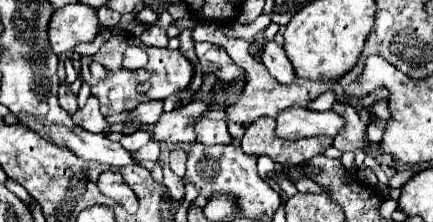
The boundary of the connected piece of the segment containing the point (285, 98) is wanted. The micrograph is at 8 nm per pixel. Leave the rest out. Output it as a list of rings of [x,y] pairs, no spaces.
[[[199,23],[199,25],[193,27],[193,33],[191,33],[191,35],[193,35],[195,41],[209,41],[209,43],[221,45],[221,49],[225,49],[225,51],[231,55],[231,59],[233,59],[237,65],[241,65],[241,67],[245,69],[245,73],[247,73],[247,83],[249,83],[249,85],[245,85],[245,89],[243,89],[243,93],[241,93],[241,99],[235,101],[235,103],[231,103],[231,105],[225,109],[227,119],[233,121],[233,123],[249,125],[249,123],[257,121],[259,117],[273,117],[273,119],[275,119],[275,117],[279,115],[279,111],[283,111],[283,109],[287,109],[287,107],[293,107],[293,105],[307,107],[307,103],[311,103],[317,95],[329,91],[329,89],[335,85],[335,81],[329,81],[329,83],[323,85],[323,83],[319,83],[319,81],[307,81],[307,79],[295,79],[291,85],[281,85],[279,81],[275,81],[275,79],[269,75],[269,71],[265,69],[265,65],[263,65],[261,61],[257,61],[257,59],[253,59],[253,57],[249,55],[249,43],[247,43],[245,39],[227,37],[227,35],[223,33],[223,29],[221,29],[219,25],[215,25],[215,23]]]

